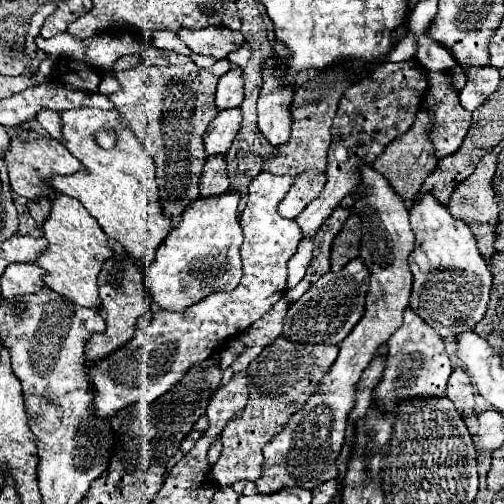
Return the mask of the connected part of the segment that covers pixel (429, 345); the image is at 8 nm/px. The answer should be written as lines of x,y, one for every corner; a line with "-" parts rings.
405,309
405,321
387,341
387,347
389,351
383,361
385,365
383,377
373,389
375,409
389,413
401,401
407,401
409,397
443,397
445,395
445,387
453,367
445,353
443,339
429,325
425,325
425,321
421,321
413,311

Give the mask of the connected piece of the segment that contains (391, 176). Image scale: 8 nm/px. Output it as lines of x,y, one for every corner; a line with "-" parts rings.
419,111
413,127
407,133
403,133
401,137
397,137
395,141
391,141
385,147
385,151
381,153
381,157
377,157
377,161
373,161
373,169
379,171
389,181
393,191
403,201
409,201
409,203
419,193
425,177
437,167
437,159
433,155
433,145
431,145
429,137
427,137
427,129
431,127
431,123
433,123
431,115
427,115
427,111

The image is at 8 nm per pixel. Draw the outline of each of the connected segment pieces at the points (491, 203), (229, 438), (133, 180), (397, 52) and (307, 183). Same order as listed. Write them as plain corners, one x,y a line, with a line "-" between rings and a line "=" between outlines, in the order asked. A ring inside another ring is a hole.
495,153
485,155
483,161
477,165
475,173
471,177
467,177
465,181
461,181
461,185
457,185
457,189
453,189
453,197
449,199
449,205
447,205
449,211
453,213
453,217
457,217
469,225
473,237
477,239
477,247
485,259
491,257
491,233
493,233
497,217
499,217
499,205
495,201
495,193
491,187
491,179
495,173
495,161
497,161
=
277,337
273,345
265,347
257,359
249,363
249,399
243,409
243,415
231,421
223,433
223,453
219,461
213,465
211,473
219,485
233,485
241,479
257,481
263,469
263,447
279,435
289,417
297,413
313,393
321,387
321,377
329,373
333,361
337,359
339,347
335,345
301,345
293,343
285,337
=
69,109
61,113
61,145
65,145
73,157
77,157
85,167
81,173
51,177
53,189
75,197
83,207
97,219
107,237
119,241
125,251
139,261
143,273
155,261
155,251
167,233
173,229
169,219
163,215
159,205
159,189
155,183
155,165
147,155
145,147
125,125
125,119
117,109
-
105,129
115,133
117,141
111,149
103,149
97,143
97,133
=
409,33
405,39
401,39
387,55
387,61
407,61
415,55
415,37
=
309,171
301,173
293,183
293,187
289,189
289,193
279,203
279,215
285,219
295,219
307,207
307,203
319,197
323,185
325,185
325,173
309,173

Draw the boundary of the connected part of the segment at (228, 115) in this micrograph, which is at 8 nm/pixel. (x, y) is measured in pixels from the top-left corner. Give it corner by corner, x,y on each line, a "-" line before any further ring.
239,109
219,111
217,117
209,123
209,129
203,137
205,155
211,157
217,153
227,153
233,137
239,131
239,125
241,125
241,111

